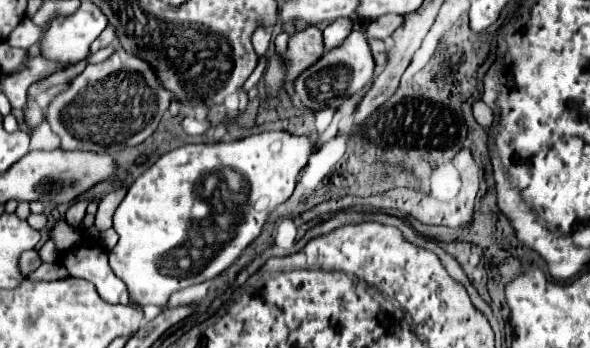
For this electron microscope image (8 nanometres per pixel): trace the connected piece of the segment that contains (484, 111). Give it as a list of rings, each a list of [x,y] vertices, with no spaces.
[[[476,101],[476,103],[474,103],[472,113],[474,113],[476,123],[480,123],[484,129],[488,129],[488,127],[492,125],[492,109],[490,109],[488,105],[484,105],[482,101]]]

